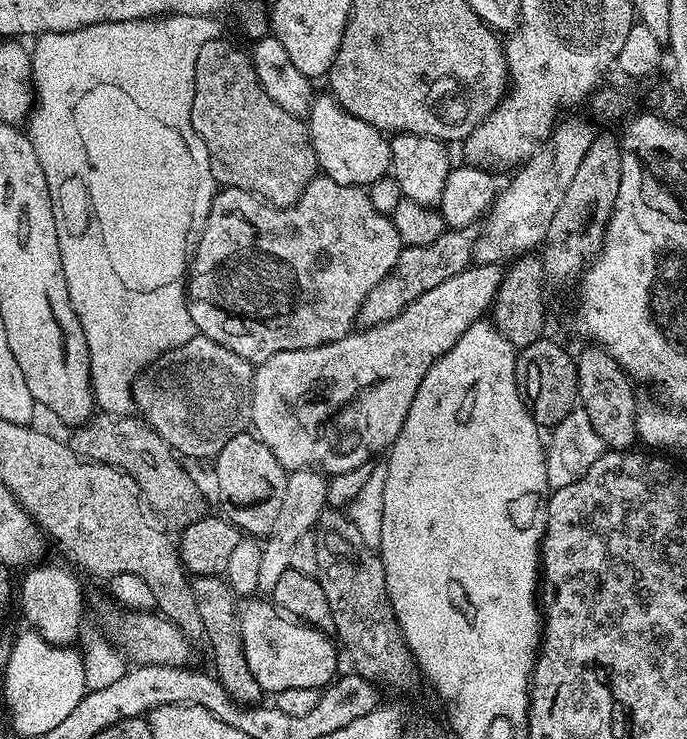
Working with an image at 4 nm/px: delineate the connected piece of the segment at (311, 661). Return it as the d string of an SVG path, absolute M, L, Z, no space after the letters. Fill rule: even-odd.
M248 598L248 600L239 605L238 617L240 619L240 633L242 634L242 646L244 647L244 653L246 654L246 662L250 662L250 674L254 674L254 678L258 678L258 686L262 686L262 690L266 694L275 694L282 690L291 690L297 686L310 686L311 688L323 689L325 686L332 683L338 675L338 669L336 669L336 652L338 656L338 648L334 643L331 635L325 634L321 629L311 627L287 614L281 609L277 608L275 603L269 602L267 599L264 600L252 600L256 598Z

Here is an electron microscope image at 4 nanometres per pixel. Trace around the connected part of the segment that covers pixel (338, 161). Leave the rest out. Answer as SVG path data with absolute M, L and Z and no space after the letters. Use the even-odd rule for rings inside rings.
M317 95L306 117L316 163L323 175L334 178L339 184L367 186L392 171L389 137L380 129L354 118L332 95Z

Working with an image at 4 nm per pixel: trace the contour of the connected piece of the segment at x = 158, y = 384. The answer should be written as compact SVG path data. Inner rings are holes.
M194 335L182 346L162 353L143 373L138 384L139 399L140 396L144 399L143 419L181 457L215 457L222 450L222 446L230 442L230 438L249 431L252 422L253 371L253 365L249 361L226 350L210 338Z

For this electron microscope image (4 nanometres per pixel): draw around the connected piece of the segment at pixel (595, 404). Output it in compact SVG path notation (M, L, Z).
M595 342L585 343L585 348L575 353L576 390L579 407L586 410L594 430L598 430L598 438L602 438L605 449L628 450L637 443L636 435L636 392L633 381L627 372L620 367L605 348Z

